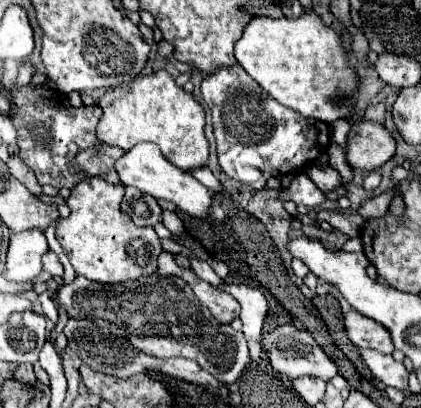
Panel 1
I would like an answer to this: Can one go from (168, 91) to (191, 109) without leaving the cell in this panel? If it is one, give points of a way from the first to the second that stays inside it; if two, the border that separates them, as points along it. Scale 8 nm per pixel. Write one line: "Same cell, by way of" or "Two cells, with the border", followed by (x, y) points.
Same cell, by way of (179, 100)

